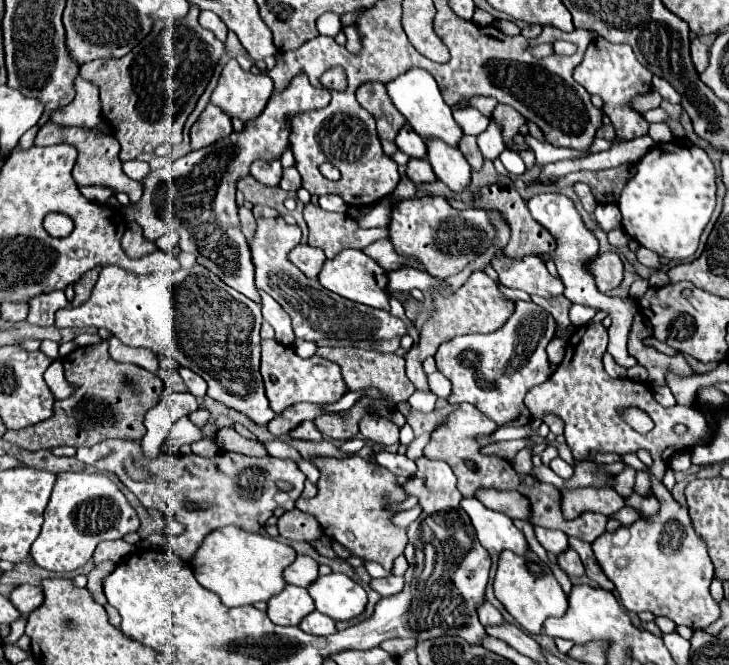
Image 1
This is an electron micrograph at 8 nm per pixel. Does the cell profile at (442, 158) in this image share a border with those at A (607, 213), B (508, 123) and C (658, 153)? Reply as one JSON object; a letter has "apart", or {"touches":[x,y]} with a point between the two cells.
{"A":"apart","B":"apart","C":"apart"}

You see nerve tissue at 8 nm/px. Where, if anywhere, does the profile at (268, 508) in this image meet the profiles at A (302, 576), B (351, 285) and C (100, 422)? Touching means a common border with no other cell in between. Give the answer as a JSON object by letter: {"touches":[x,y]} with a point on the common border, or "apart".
{"A":"apart","B":"apart","C":{"touches":[102,441]}}

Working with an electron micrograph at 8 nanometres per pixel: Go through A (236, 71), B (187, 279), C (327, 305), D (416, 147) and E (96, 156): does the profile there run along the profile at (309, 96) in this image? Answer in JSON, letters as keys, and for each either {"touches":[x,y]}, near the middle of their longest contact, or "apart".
{"A":{"touches":[262,110]},"B":{"touches":[228,285]},"C":{"touches":[253,267]},"D":"apart","E":{"touches":[140,196]}}

